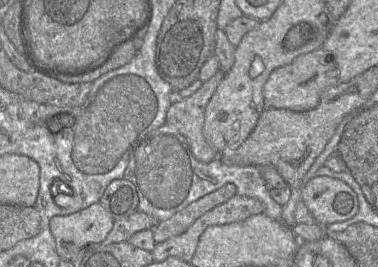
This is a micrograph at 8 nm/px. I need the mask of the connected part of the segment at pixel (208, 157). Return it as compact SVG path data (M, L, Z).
M219 69L192 95L172 102L166 114L166 123L176 128L187 139L194 157L205 163L219 157L206 141L203 125L206 106L223 76L224 73Z

